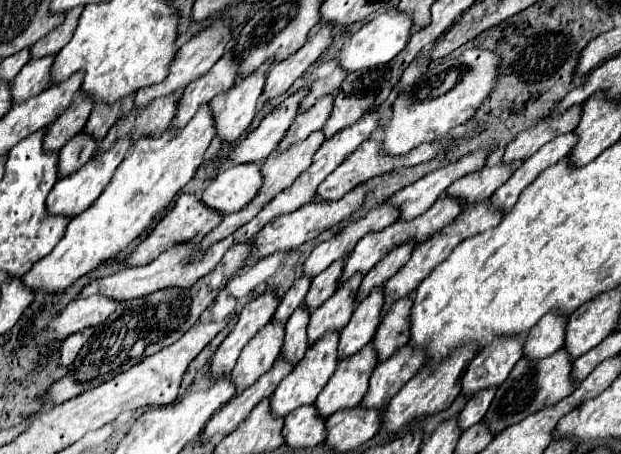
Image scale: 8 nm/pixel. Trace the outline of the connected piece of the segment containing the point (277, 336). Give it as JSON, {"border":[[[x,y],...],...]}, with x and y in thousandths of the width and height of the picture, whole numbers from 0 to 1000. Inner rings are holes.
{"border":[[[430,711],[388,773],[382,804],[372,817],[372,839],[378,848],[378,870],[401,857],[427,817],[440,808],[452,778],[459,716]]]}

